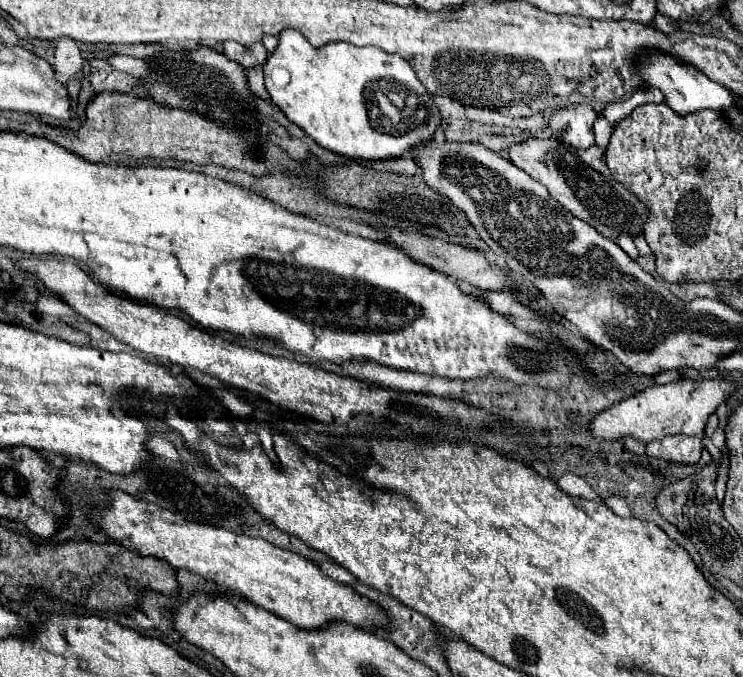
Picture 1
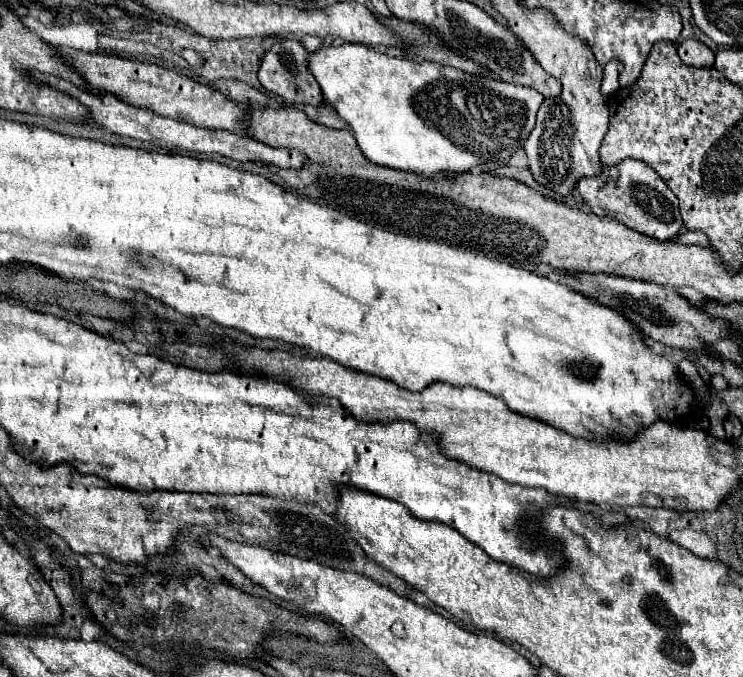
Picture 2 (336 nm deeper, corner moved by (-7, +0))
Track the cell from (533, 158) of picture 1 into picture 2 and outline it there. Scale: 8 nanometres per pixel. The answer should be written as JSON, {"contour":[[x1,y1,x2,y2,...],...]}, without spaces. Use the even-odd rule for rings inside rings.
{"contour":[[625,159,615,167,605,165,601,175,581,179,577,183,577,191,595,215,611,217,637,233,649,235,651,239,673,241,683,227,677,197,665,185,665,181,643,161]]}

